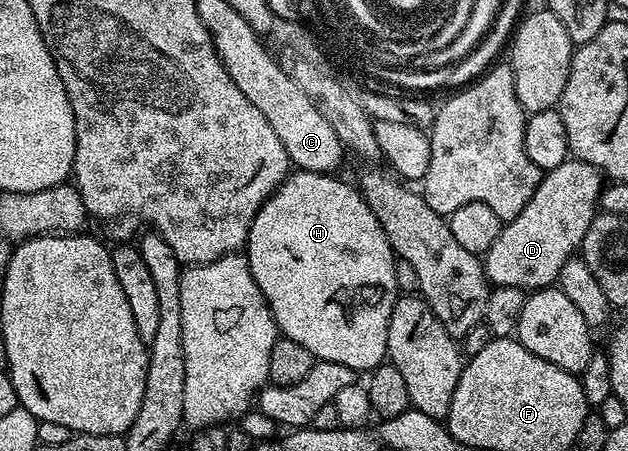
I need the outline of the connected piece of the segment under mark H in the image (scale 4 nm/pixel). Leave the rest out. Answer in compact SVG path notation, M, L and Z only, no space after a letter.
M291 170L286 180L266 198L264 205L260 205L256 217L250 222L244 254L252 269L252 277L274 315L274 323L285 338L296 341L296 345L304 345L304 349L308 349L308 353L312 353L315 360L336 361L336 365L348 365L348 369L356 373L369 373L387 358L388 321L392 317L394 303L400 297L398 271L394 268L396 256L384 229L380 229L380 221L376 221L376 213L372 213L372 209L368 209L363 201L361 191L353 182L345 183L344 180L337 179L338 177L337 174L321 171Z

